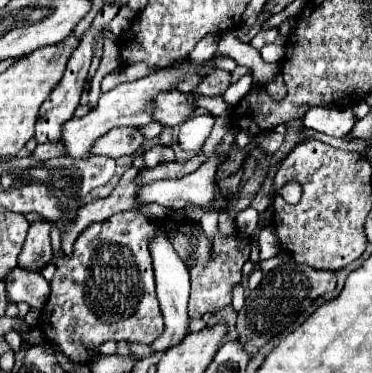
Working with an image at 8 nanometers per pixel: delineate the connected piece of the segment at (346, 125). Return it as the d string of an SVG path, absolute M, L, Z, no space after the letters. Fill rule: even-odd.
M310 108L300 120L304 126L336 138L342 138L356 124L352 110L326 110L326 108Z

